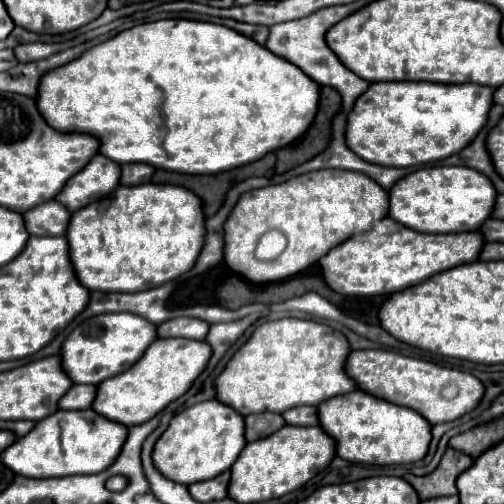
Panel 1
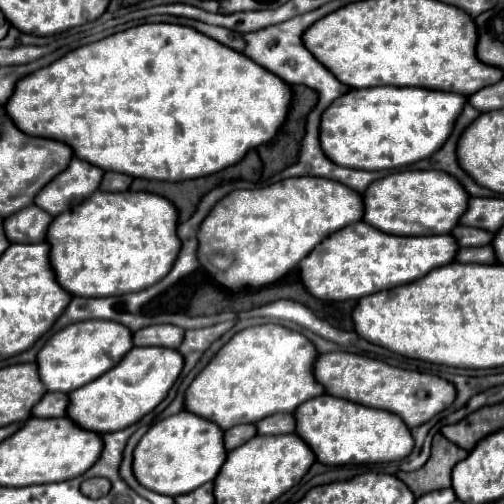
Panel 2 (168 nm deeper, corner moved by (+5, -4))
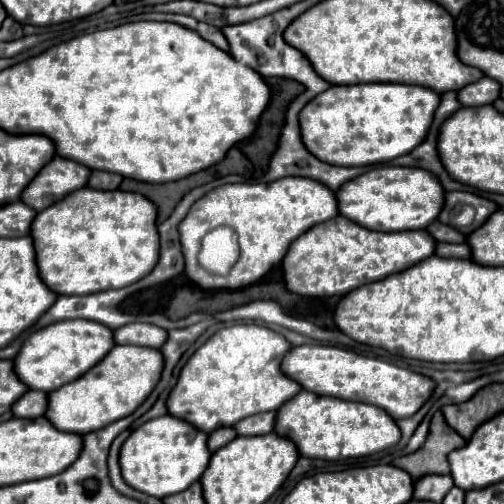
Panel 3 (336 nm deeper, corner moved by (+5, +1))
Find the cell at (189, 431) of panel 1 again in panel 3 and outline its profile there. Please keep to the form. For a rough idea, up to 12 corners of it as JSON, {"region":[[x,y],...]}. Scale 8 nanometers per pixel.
{"region":[[171,414],[135,428],[119,454],[129,486],[157,498],[209,466],[209,436]]}

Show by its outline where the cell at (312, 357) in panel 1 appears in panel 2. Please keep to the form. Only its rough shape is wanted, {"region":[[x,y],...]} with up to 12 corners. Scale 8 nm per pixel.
{"region":[[243,329],[191,381],[185,411],[223,431],[325,393],[313,343]]}

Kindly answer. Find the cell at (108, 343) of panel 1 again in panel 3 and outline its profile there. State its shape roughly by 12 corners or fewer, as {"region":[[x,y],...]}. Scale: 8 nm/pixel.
{"region":[[93,320],[33,332],[17,354],[31,390],[57,390],[115,346]]}

